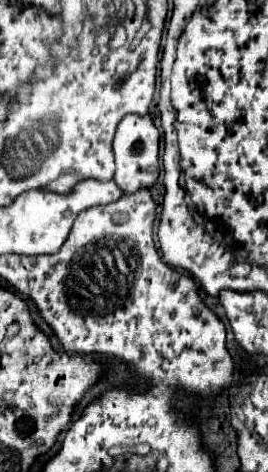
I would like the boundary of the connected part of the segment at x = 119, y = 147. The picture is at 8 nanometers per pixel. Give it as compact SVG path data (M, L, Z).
M135 115L123 117L115 133L113 151L115 151L115 165L117 165L113 181L125 195L131 195L139 189L149 189L157 181L159 177L159 163L157 163L159 131L153 125L149 115L147 117L135 117Z

